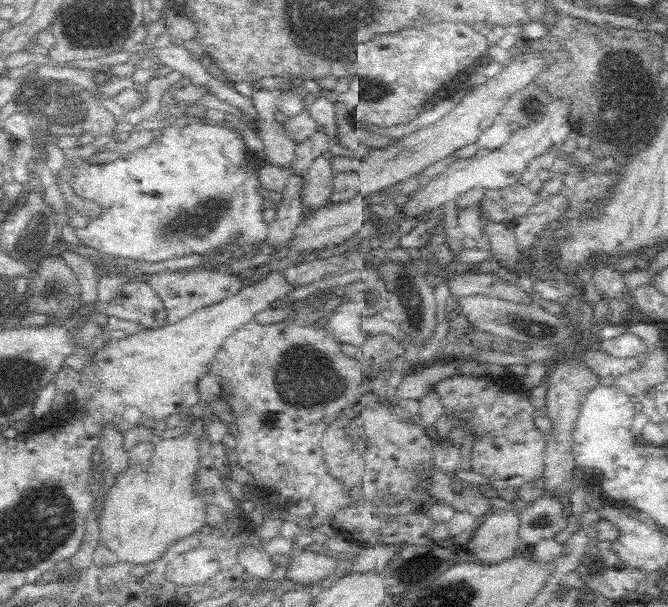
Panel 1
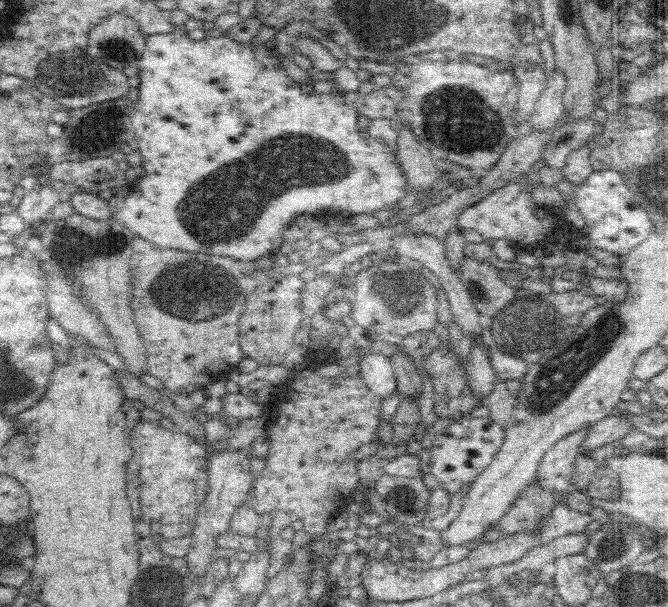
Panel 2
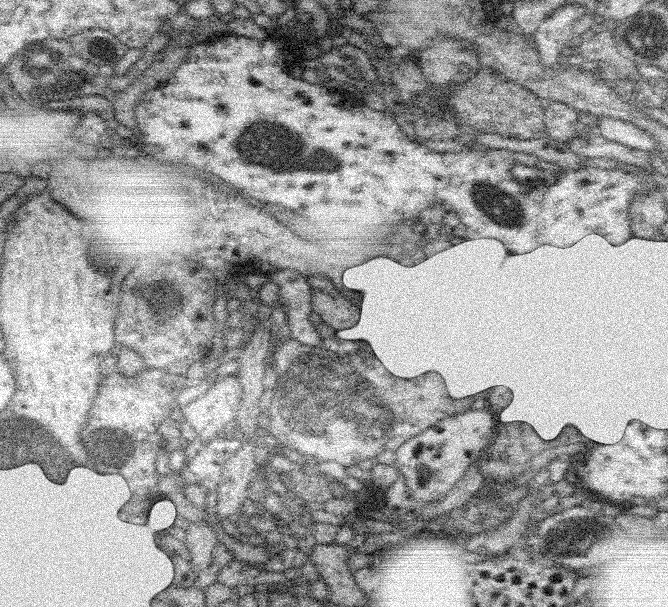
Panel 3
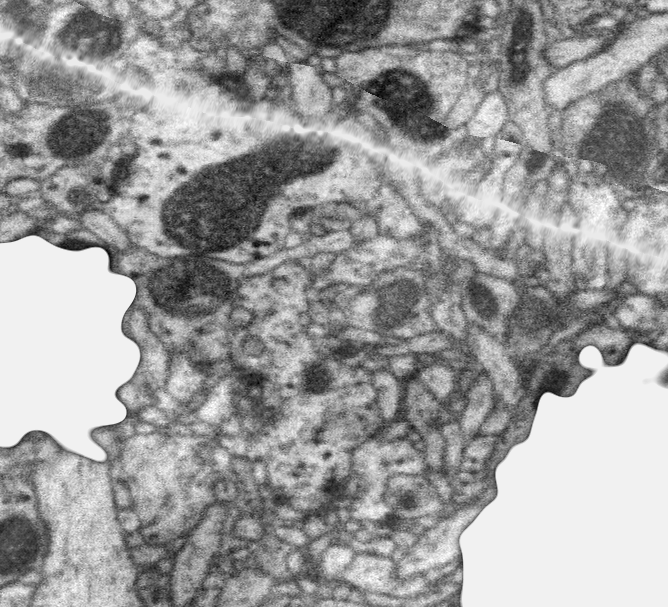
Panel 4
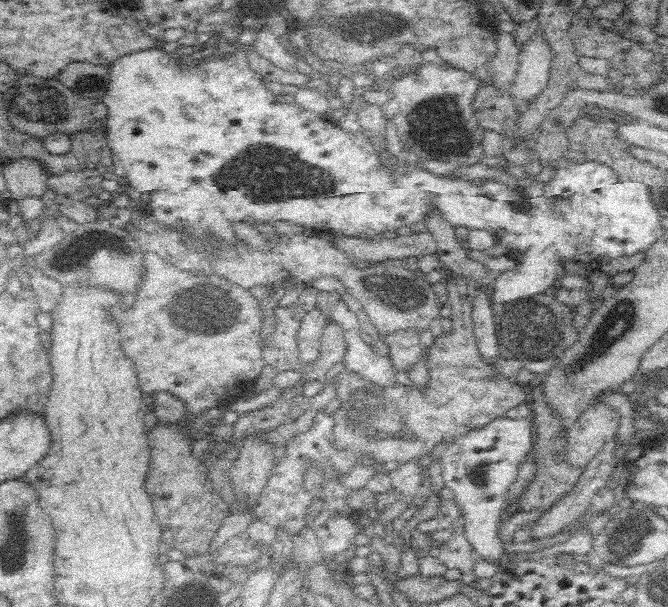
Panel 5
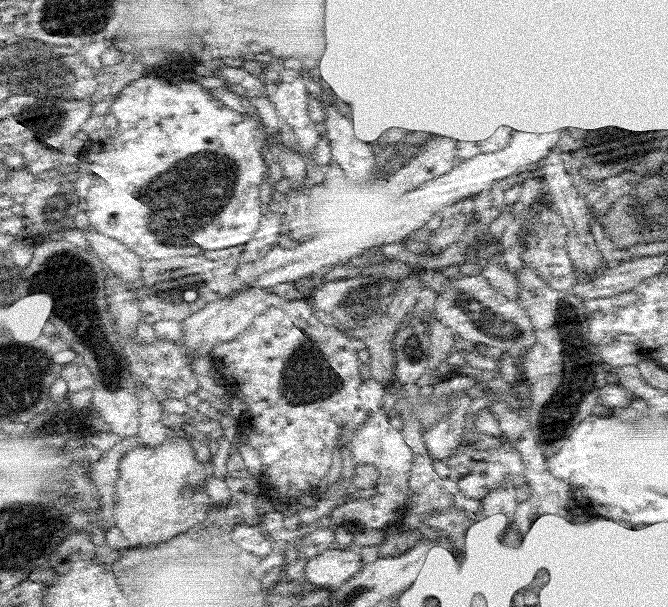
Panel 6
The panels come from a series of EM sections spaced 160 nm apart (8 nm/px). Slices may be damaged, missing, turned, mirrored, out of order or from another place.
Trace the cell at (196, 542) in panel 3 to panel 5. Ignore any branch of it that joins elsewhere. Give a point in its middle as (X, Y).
(255, 596)

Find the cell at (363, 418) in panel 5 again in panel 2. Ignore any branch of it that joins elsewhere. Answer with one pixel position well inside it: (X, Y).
(452, 398)

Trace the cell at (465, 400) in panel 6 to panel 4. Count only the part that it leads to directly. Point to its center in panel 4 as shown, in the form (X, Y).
(481, 401)

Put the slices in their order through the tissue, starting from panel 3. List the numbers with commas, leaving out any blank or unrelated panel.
3, 5, 2, 4, 6, 1

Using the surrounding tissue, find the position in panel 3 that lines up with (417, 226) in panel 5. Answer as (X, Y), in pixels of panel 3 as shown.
(384, 214)

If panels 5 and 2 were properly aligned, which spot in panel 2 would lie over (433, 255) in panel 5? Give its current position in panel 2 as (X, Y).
(427, 248)

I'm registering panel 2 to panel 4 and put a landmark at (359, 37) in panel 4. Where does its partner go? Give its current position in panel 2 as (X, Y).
(406, 52)

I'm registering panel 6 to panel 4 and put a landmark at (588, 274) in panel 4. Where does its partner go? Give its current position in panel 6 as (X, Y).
(559, 261)

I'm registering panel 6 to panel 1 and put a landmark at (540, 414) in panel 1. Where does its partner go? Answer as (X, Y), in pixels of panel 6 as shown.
(532, 422)

